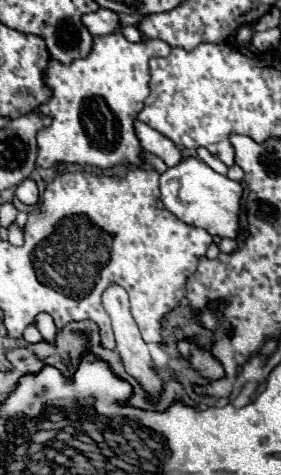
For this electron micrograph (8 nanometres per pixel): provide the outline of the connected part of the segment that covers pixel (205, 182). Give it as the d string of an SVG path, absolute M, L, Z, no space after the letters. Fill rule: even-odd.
M187 156L183 158L177 166L167 168L161 176L161 202L165 208L175 214L179 220L205 228L211 236L221 236L221 238L231 238L235 240L239 228L239 200L241 200L241 184L229 180L227 176L217 174L211 170L203 160L197 156Z

